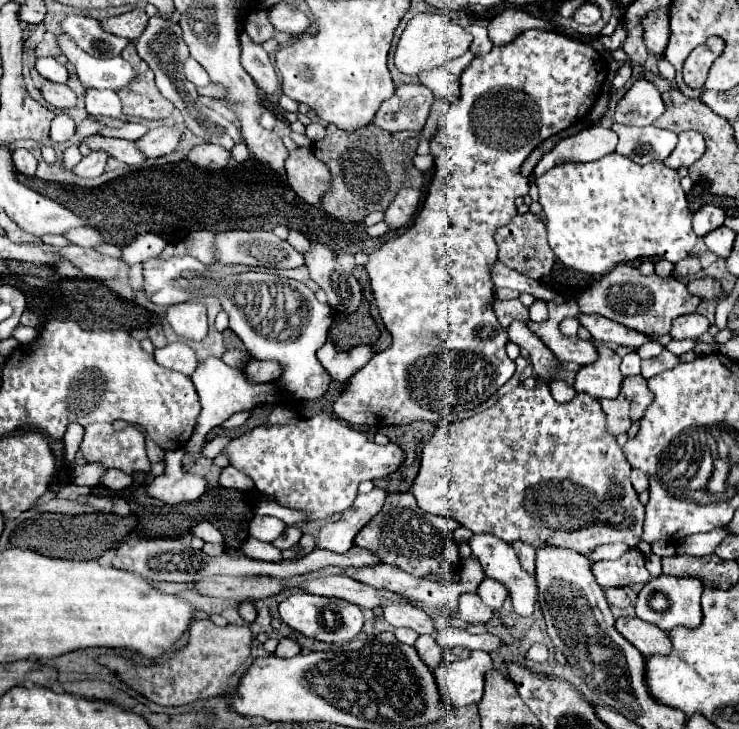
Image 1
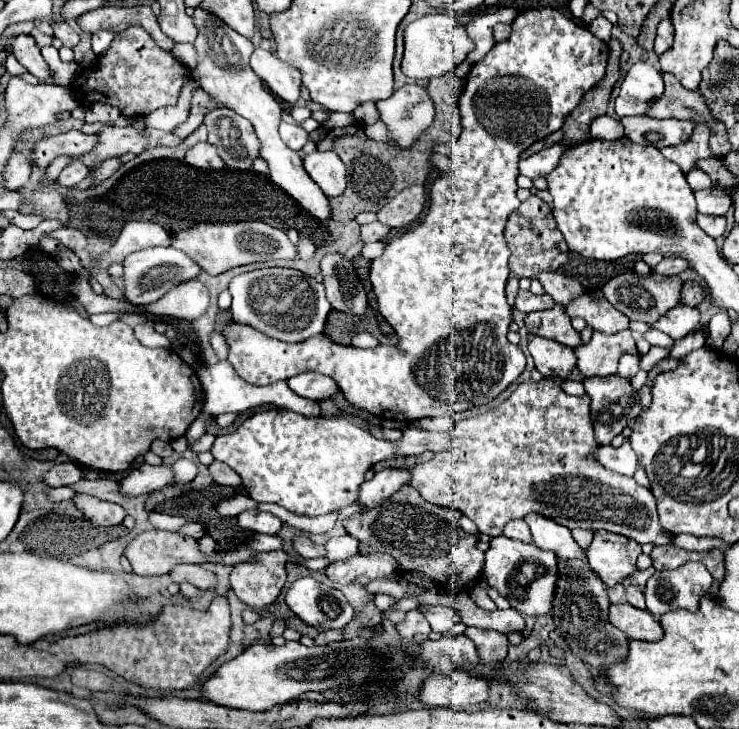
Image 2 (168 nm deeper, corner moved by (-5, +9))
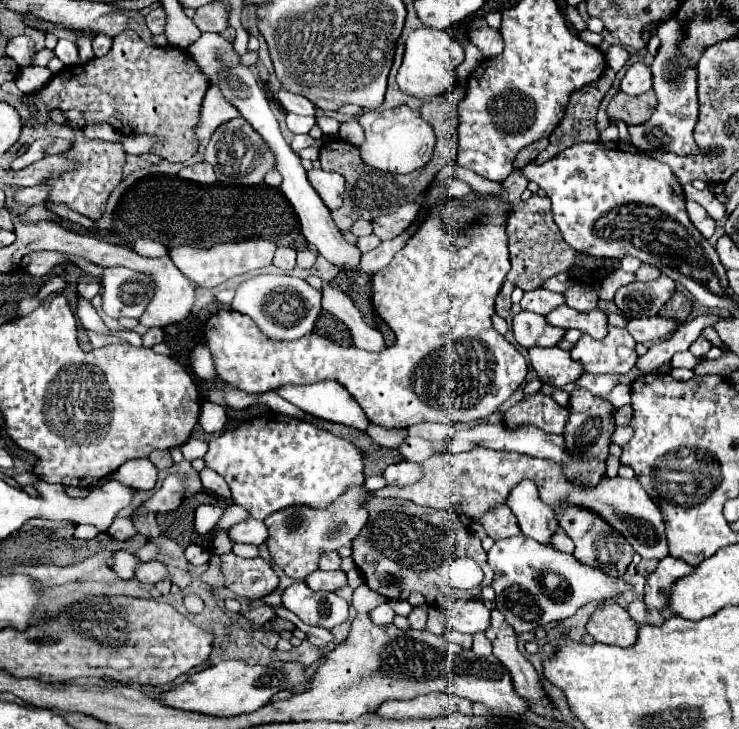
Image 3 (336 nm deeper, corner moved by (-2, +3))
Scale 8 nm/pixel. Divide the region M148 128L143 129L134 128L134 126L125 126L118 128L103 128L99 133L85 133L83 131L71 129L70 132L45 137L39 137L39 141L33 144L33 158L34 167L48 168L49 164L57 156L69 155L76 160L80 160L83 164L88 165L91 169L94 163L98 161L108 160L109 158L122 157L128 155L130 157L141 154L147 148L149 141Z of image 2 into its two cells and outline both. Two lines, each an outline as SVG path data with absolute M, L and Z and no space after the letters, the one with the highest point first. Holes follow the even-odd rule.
M125 126L118 128L103 128L98 135L100 143L88 155L77 157L83 164L91 169L94 163L108 160L109 158L130 157L141 154L147 148L149 141L148 128L134 128L134 126Z
M75 129L56 136L43 135L38 139L39 141L33 144L32 162L34 167L46 169L57 156L69 155L74 159L83 157L100 143L98 133L85 133Z

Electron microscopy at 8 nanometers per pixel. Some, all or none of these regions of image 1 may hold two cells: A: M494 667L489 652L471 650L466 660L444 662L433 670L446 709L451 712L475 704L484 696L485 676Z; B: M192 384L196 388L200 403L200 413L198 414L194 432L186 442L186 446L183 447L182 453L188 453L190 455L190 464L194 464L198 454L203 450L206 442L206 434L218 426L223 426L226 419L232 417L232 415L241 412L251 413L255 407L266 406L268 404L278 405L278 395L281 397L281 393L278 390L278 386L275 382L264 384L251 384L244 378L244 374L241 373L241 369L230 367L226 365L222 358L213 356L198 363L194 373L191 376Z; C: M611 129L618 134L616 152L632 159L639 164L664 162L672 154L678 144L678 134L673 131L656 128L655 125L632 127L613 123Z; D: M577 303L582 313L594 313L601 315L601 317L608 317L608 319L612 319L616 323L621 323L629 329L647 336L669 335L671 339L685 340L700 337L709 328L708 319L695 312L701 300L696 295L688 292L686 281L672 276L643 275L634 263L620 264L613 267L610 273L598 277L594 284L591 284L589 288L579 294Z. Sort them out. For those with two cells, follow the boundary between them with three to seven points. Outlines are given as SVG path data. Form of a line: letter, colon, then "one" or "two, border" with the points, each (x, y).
A: one
B: one
C: one
D: two, border (695, 312), (677, 316), (671, 322), (667, 334)

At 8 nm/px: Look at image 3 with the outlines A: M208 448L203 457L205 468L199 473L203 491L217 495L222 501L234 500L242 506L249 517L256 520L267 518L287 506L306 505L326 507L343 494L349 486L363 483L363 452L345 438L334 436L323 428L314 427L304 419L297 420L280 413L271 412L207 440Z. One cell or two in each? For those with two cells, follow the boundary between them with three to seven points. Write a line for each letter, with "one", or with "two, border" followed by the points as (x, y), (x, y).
A: two, border (206, 467), (216, 472), (225, 481), (229, 487), (231, 497)

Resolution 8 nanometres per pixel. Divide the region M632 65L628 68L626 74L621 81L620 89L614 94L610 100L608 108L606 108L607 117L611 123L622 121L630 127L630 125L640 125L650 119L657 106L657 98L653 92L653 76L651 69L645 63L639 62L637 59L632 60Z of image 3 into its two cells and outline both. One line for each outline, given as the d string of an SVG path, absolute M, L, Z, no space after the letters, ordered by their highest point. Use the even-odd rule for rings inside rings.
M637 59L632 60L621 81L620 89L629 96L639 96L653 89L653 76L651 69Z
M619 89L610 100L606 114L611 123L622 121L630 127L647 122L655 106L657 106L657 98L653 89L639 96L629 96Z

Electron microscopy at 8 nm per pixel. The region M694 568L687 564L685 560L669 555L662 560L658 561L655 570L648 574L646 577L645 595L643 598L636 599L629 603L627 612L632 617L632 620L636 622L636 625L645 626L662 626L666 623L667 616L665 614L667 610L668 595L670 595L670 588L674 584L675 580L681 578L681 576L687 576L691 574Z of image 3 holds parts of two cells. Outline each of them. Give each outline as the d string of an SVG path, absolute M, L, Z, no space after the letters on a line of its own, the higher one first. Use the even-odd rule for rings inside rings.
M669 555L658 561L655 570L646 577L643 602L649 609L666 612L668 595L675 580L691 574L694 568L685 560Z
M642 598L630 602L627 612L632 617L632 620L636 622L636 625L639 626L662 626L667 620L665 612L649 609Z

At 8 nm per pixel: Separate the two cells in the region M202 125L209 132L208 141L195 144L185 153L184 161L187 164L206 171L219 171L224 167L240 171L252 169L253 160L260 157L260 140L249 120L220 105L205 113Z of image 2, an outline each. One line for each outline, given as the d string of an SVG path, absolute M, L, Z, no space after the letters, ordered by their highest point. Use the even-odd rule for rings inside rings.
M220 105L205 113L202 125L206 126L208 141L217 147L226 167L252 169L253 160L260 157L260 140L249 120Z
M209 141L192 146L185 153L184 161L194 168L206 171L219 171L226 167L222 157L217 153L217 147Z

